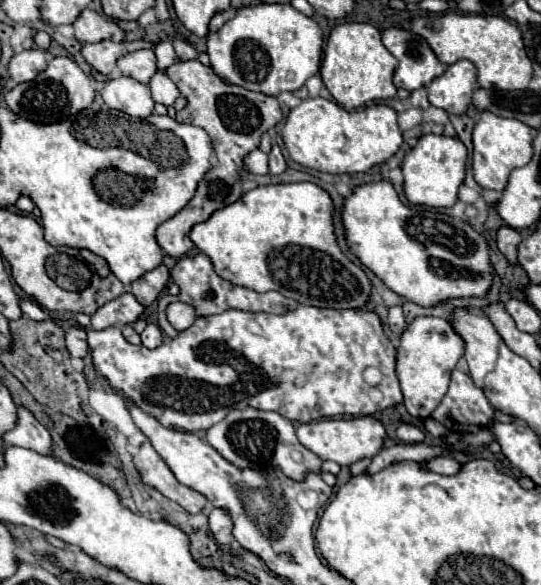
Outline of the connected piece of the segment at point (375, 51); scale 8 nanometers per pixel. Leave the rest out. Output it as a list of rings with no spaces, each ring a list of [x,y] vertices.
[[[341,24],[333,28],[321,64],[321,78],[335,98],[339,106],[345,110],[353,110],[365,106],[369,102],[387,100],[397,96],[397,88],[393,84],[393,72],[397,68],[395,56],[383,46],[381,32],[371,24]]]

